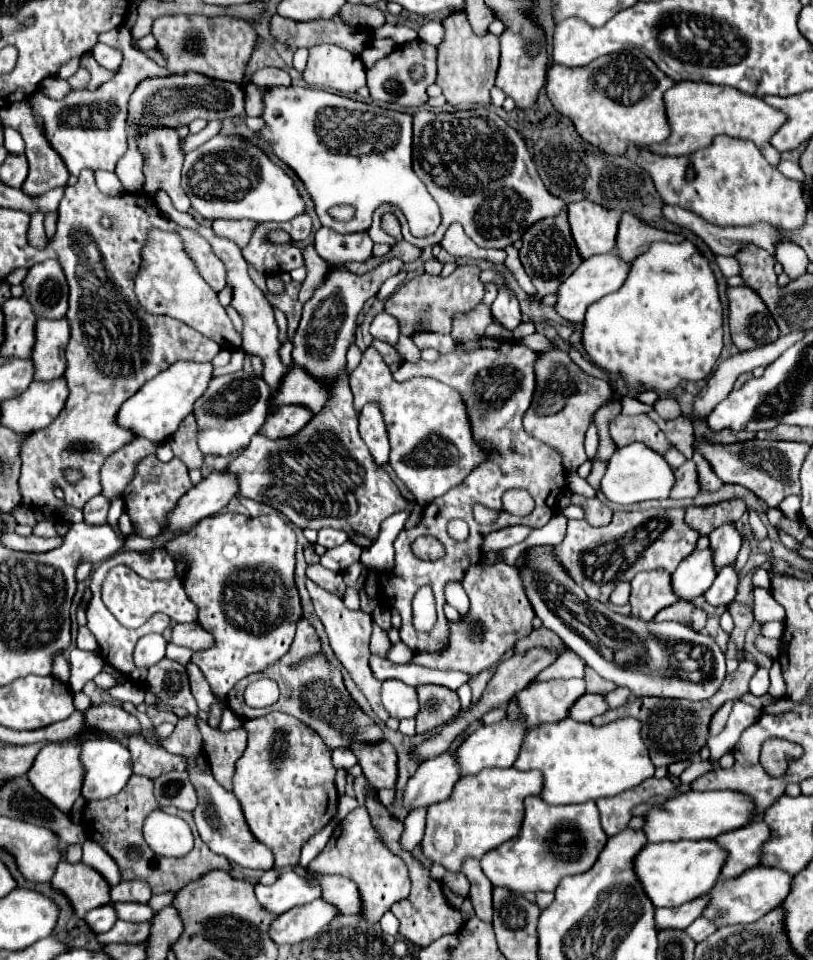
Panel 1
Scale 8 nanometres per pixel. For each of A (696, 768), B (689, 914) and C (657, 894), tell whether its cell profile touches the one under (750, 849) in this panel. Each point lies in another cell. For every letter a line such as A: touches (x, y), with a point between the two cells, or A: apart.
A: apart
B: apart
C: touches (726, 858)

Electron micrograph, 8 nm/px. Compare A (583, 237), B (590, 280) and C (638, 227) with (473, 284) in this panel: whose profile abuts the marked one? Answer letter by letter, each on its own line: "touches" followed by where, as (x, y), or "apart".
A: apart
B: apart
C: apart

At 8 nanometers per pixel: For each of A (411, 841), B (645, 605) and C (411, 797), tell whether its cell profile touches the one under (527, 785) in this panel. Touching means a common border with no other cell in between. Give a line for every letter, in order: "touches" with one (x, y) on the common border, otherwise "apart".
A: touches (425, 825)
B: apart
C: touches (448, 796)

